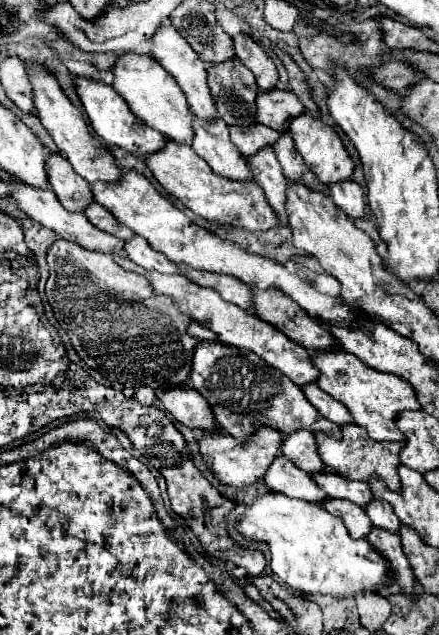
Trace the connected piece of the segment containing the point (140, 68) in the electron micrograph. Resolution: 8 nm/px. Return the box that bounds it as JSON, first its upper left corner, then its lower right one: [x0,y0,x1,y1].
[113,52,193,142]

